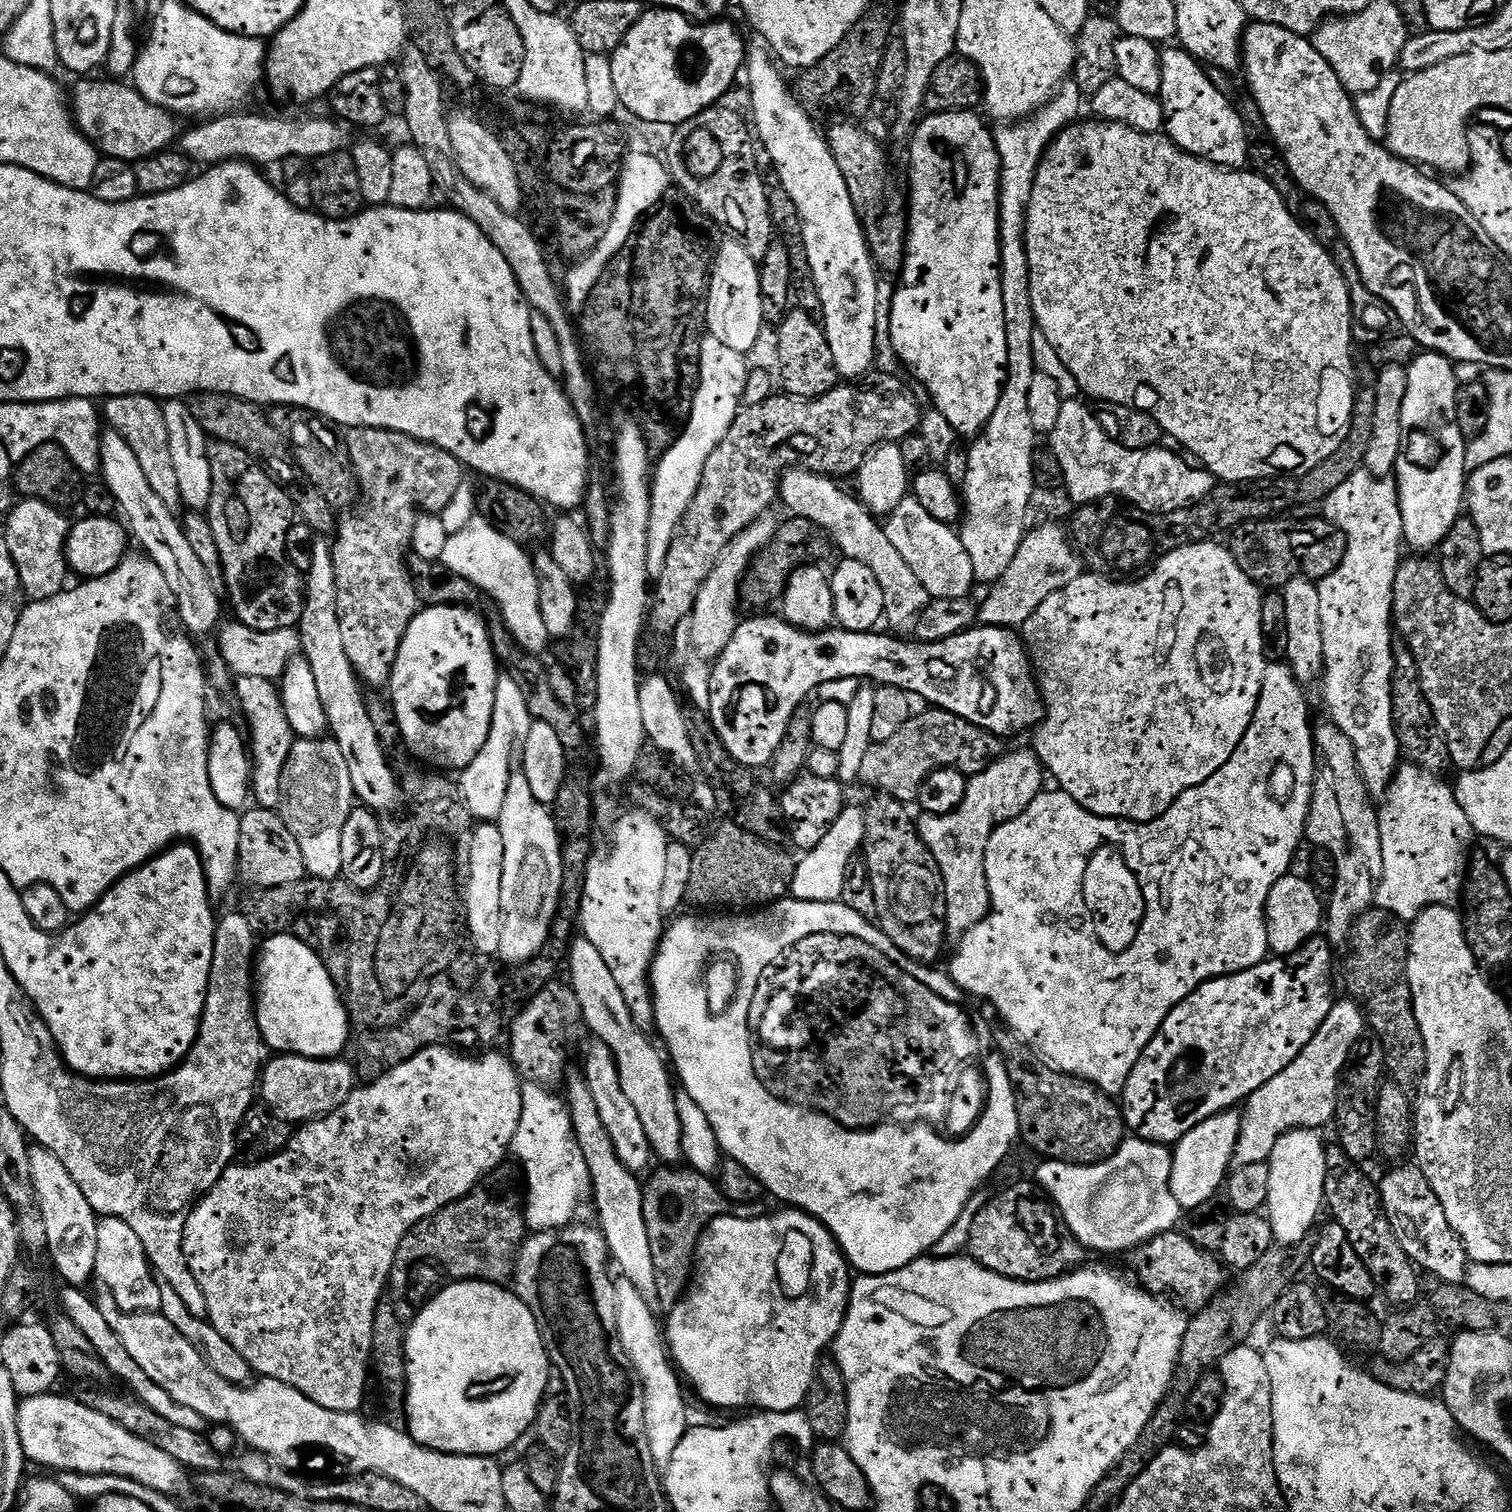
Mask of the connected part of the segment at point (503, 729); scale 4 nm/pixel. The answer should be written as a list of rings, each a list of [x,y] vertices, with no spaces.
[[[501,675],[496,682],[494,698],[494,714],[490,722],[490,734],[486,738],[486,746],[478,750],[478,758],[470,762],[460,773],[458,787],[464,805],[470,810],[473,821],[496,822],[502,814],[502,802],[506,802],[506,786],[510,786],[510,778],[514,771],[512,751],[517,751],[518,738],[530,734],[533,719],[530,710],[526,710],[526,698],[522,698],[520,684],[515,675]]]

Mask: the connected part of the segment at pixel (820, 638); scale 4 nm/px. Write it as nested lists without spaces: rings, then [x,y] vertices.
[[[752,614],[752,617],[741,619],[740,625],[734,630],[734,638],[730,638],[730,646],[726,646],[726,650],[721,656],[716,657],[711,665],[711,676],[709,678],[709,694],[710,706],[707,715],[712,721],[714,730],[718,734],[718,738],[722,738],[722,742],[726,746],[726,750],[731,756],[753,770],[767,769],[772,761],[776,759],[776,751],[778,746],[782,746],[782,738],[786,738],[786,726],[790,726],[790,718],[794,718],[794,714],[805,703],[804,699],[808,695],[815,693],[826,682],[834,682],[838,678],[854,678],[861,682],[871,682],[876,686],[890,686],[901,689],[909,695],[920,697],[926,702],[930,702],[931,707],[940,708],[944,712],[953,713],[956,717],[964,718],[972,725],[986,729],[990,733],[994,733],[1001,738],[1009,738],[1020,734],[1029,729],[1031,731],[1036,725],[1044,720],[1045,706],[1039,692],[1039,685],[1035,679],[1035,673],[1032,671],[1031,661],[1028,659],[1028,651],[1024,647],[1024,641],[1021,635],[1011,628],[990,627],[988,625],[975,625],[965,631],[948,637],[942,641],[936,642],[906,642],[904,638],[885,632],[880,634],[878,630],[870,632],[847,632],[846,629],[839,626],[833,626],[822,632],[803,632],[801,628],[795,628],[793,624],[787,620],[776,616],[764,616],[768,614]]]

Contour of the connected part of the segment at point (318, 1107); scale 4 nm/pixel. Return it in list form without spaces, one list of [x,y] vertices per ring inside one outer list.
[[[276,1054],[263,1065],[258,1092],[261,1097],[264,1095],[263,1103],[277,1116],[289,1122],[307,1122],[333,1112],[338,1105],[346,1102],[357,1084],[357,1073],[344,1058],[315,1060],[305,1056]]]

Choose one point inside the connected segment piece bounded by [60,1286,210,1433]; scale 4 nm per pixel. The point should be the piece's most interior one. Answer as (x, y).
(81, 1308)

